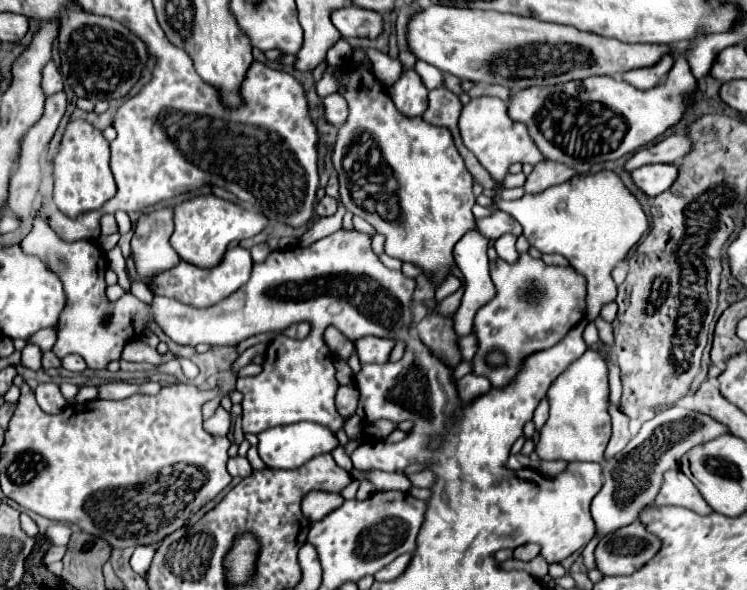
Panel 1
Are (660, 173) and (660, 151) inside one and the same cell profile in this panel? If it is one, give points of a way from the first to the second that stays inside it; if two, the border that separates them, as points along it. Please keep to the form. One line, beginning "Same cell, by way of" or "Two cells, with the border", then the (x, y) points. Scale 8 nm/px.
Two cells, with the border (632, 172), (637, 168), (641, 168), (641, 166), (646, 166), (647, 164), (678, 164)

